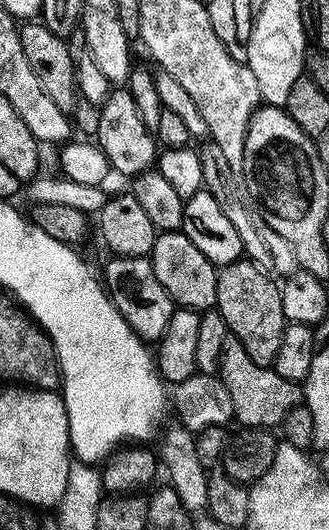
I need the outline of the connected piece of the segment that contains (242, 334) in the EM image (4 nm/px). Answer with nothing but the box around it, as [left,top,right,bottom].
[216,259,288,367]

